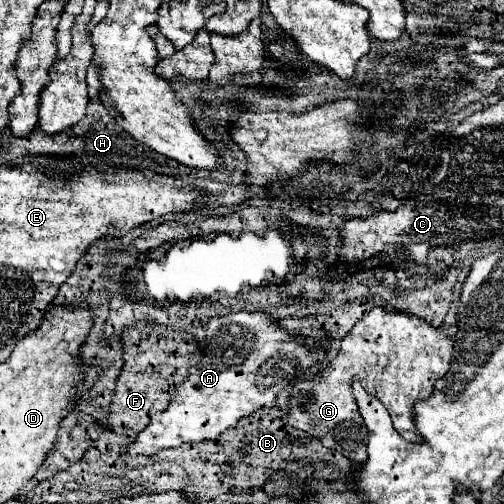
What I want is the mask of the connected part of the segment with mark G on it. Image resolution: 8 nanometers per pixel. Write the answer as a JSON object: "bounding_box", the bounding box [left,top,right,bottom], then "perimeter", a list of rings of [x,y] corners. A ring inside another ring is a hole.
{"bounding_box":[289,308,453,466],"perimeter":[[[373,308],[367,316],[363,316],[353,328],[351,332],[341,340],[341,348],[337,352],[337,356],[327,364],[323,370],[317,372],[309,372],[305,374],[297,386],[289,388],[289,424],[293,428],[301,428],[303,432],[311,434],[313,438],[321,440],[323,446],[331,448],[331,450],[339,450],[343,456],[347,456],[353,464],[361,466],[365,462],[365,448],[367,448],[367,426],[359,414],[357,404],[355,404],[355,396],[353,396],[351,382],[353,376],[359,376],[359,382],[363,384],[363,388],[367,390],[367,394],[379,398],[391,420],[395,430],[409,442],[417,444],[421,442],[421,434],[415,426],[415,418],[413,418],[413,404],[417,400],[427,400],[433,394],[435,382],[447,374],[449,364],[453,358],[453,340],[447,338],[443,334],[443,330],[437,330],[433,326],[429,326],[425,320],[415,318],[411,314],[405,312],[395,312],[391,308]]]}

